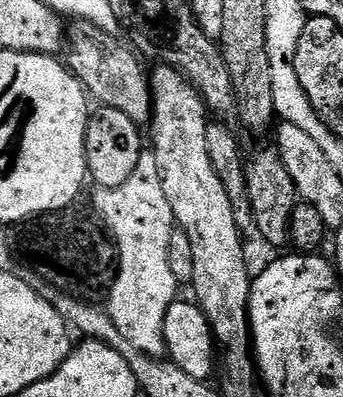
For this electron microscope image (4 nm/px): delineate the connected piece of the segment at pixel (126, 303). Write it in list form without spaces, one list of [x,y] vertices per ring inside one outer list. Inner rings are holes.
[[[145,151],[138,159],[138,167],[122,187],[97,188],[95,212],[106,220],[107,228],[114,238],[118,252],[116,282],[106,298],[106,308],[114,327],[122,331],[138,351],[153,359],[165,356],[164,324],[166,311],[170,311],[178,297],[178,286],[170,272],[170,235],[174,222],[166,191],[162,191],[162,175],[158,175],[158,159]]]

